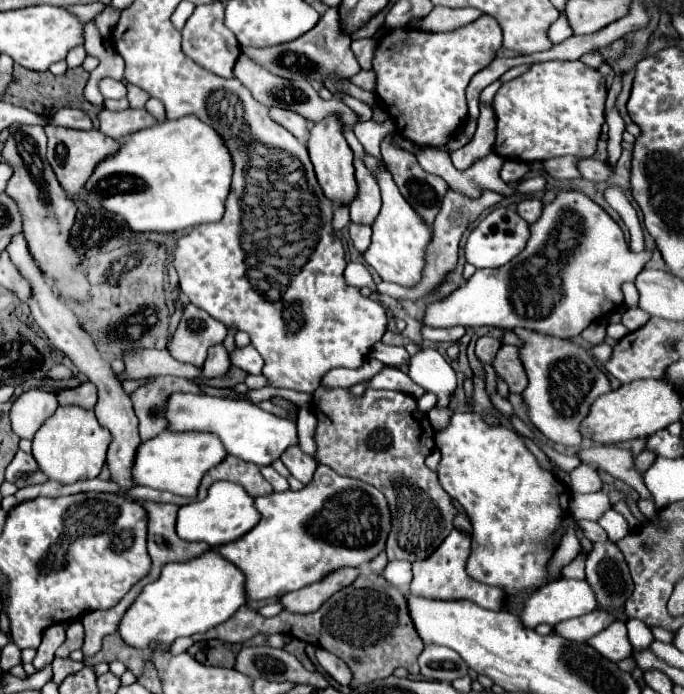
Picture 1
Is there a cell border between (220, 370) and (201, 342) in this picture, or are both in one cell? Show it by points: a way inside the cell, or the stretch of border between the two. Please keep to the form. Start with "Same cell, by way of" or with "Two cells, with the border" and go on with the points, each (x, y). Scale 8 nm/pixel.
Two cells, with the border (201, 368), (204, 366), (204, 363), (206, 362), (209, 350), (213, 346), (222, 343)

